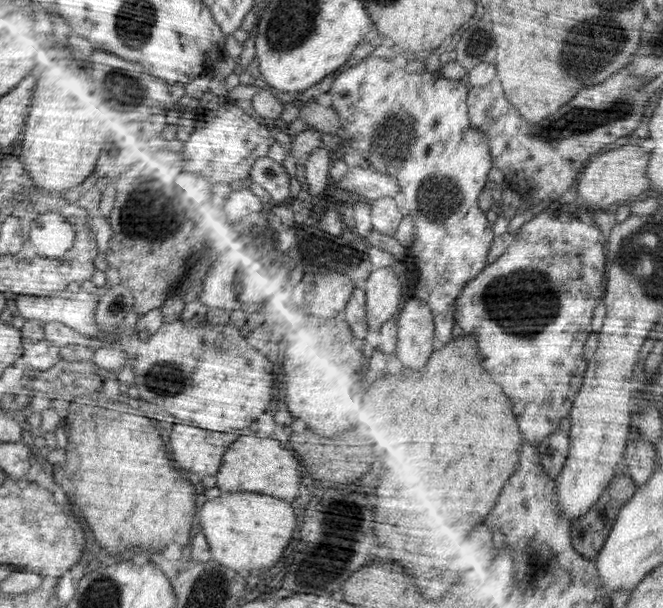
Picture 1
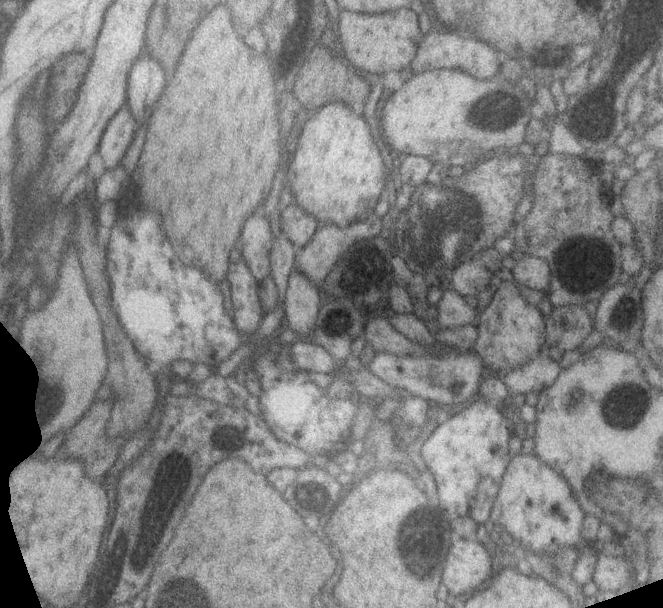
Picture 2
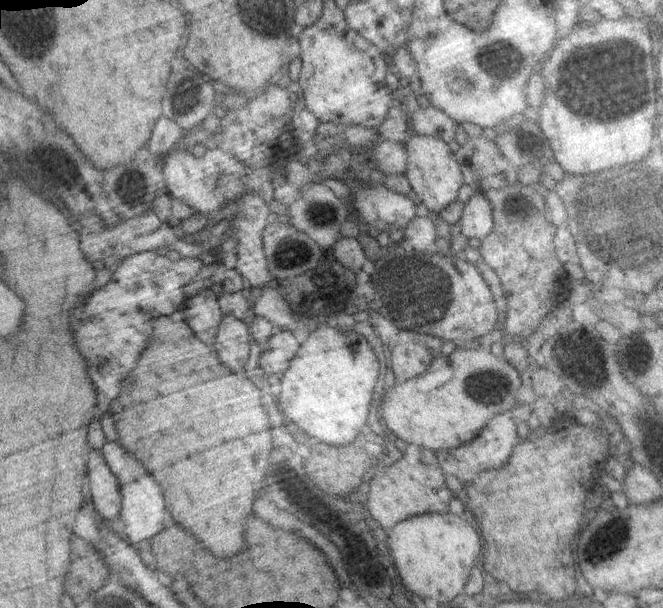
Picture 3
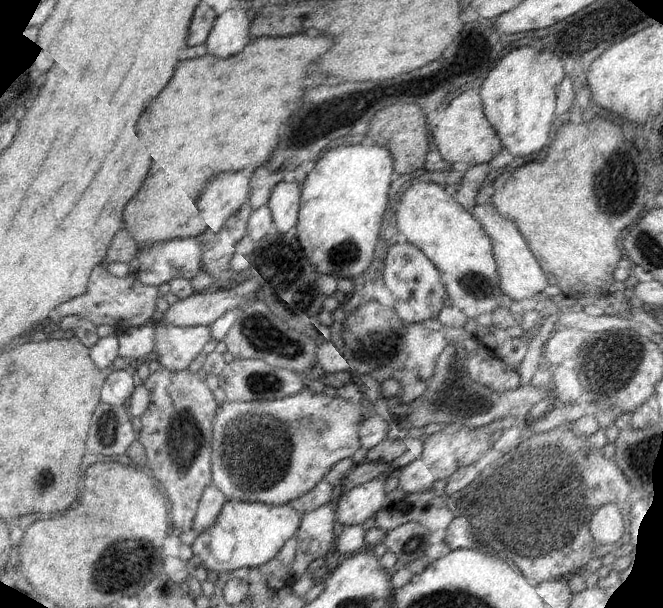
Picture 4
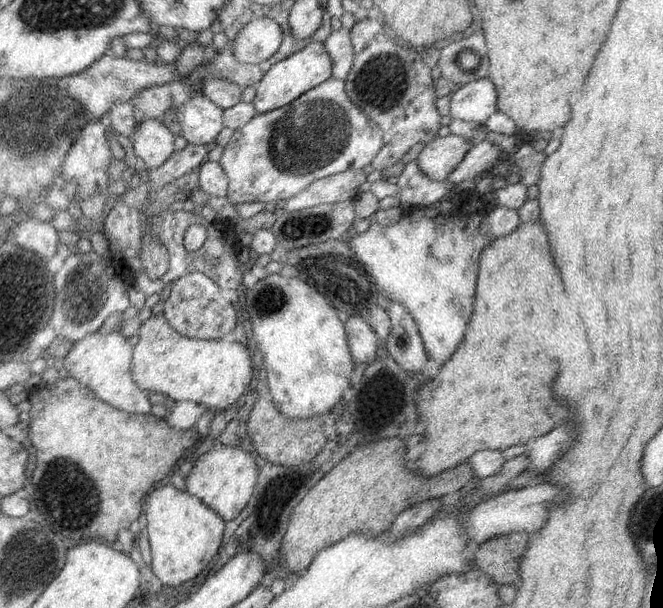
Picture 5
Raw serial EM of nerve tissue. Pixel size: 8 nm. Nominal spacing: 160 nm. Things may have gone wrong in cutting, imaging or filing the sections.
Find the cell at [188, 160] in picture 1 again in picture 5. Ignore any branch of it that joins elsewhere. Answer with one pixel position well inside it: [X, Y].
[202, 120]

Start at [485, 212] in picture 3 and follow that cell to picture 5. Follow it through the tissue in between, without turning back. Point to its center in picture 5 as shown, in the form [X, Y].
[154, 143]

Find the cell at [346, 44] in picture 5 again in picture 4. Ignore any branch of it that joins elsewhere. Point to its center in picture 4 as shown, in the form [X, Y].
[210, 500]

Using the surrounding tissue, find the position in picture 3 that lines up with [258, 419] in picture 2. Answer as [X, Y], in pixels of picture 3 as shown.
[169, 198]

